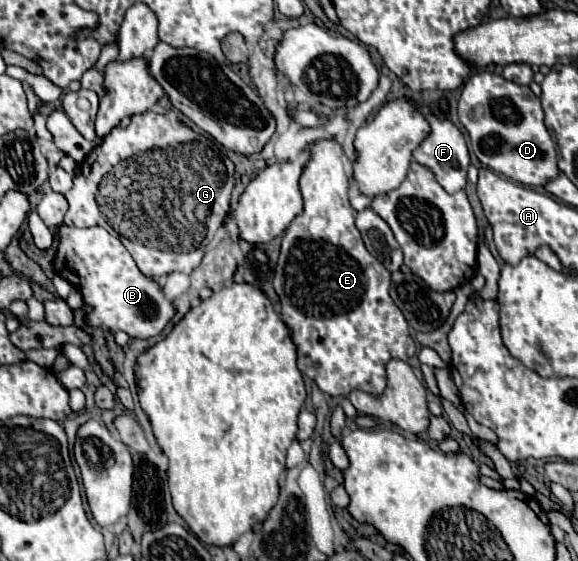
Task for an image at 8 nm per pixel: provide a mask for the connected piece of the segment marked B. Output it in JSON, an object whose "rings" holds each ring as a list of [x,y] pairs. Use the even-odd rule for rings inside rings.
{"rings":[[[60,225],[54,271],[80,291],[82,301],[88,307],[84,313],[86,327],[102,329],[106,333],[124,331],[132,339],[150,339],[160,335],[176,315],[176,307],[166,299],[158,283],[136,267],[128,249],[104,231],[104,227],[78,229]]]}

